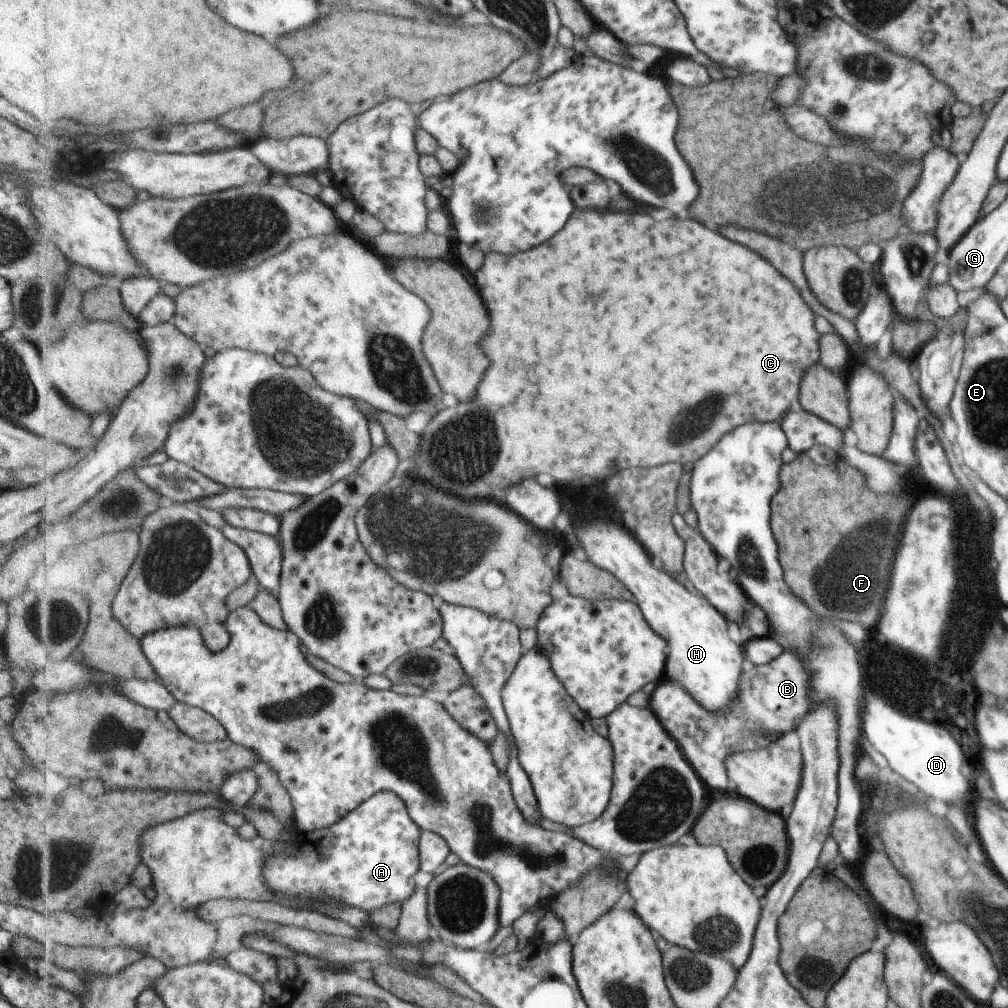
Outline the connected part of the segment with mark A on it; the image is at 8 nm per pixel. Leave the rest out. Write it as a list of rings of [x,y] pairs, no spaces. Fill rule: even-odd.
[[[384,792],[381,794],[375,794],[373,798],[361,804],[356,810],[349,812],[347,817],[341,821],[337,821],[332,827],[327,829],[320,829],[313,833],[299,832],[295,835],[297,844],[300,846],[301,852],[295,857],[293,855],[278,855],[268,861],[264,874],[268,885],[278,894],[280,902],[286,907],[295,907],[296,909],[309,909],[306,906],[306,902],[311,897],[329,897],[336,901],[342,902],[342,905],[349,905],[359,907],[370,912],[375,909],[380,909],[382,906],[398,903],[399,901],[405,902],[415,892],[417,886],[415,885],[415,874],[420,868],[420,838],[422,837],[422,830],[420,826],[411,818],[408,812],[408,807],[405,805],[403,799],[399,798],[395,792]]]

